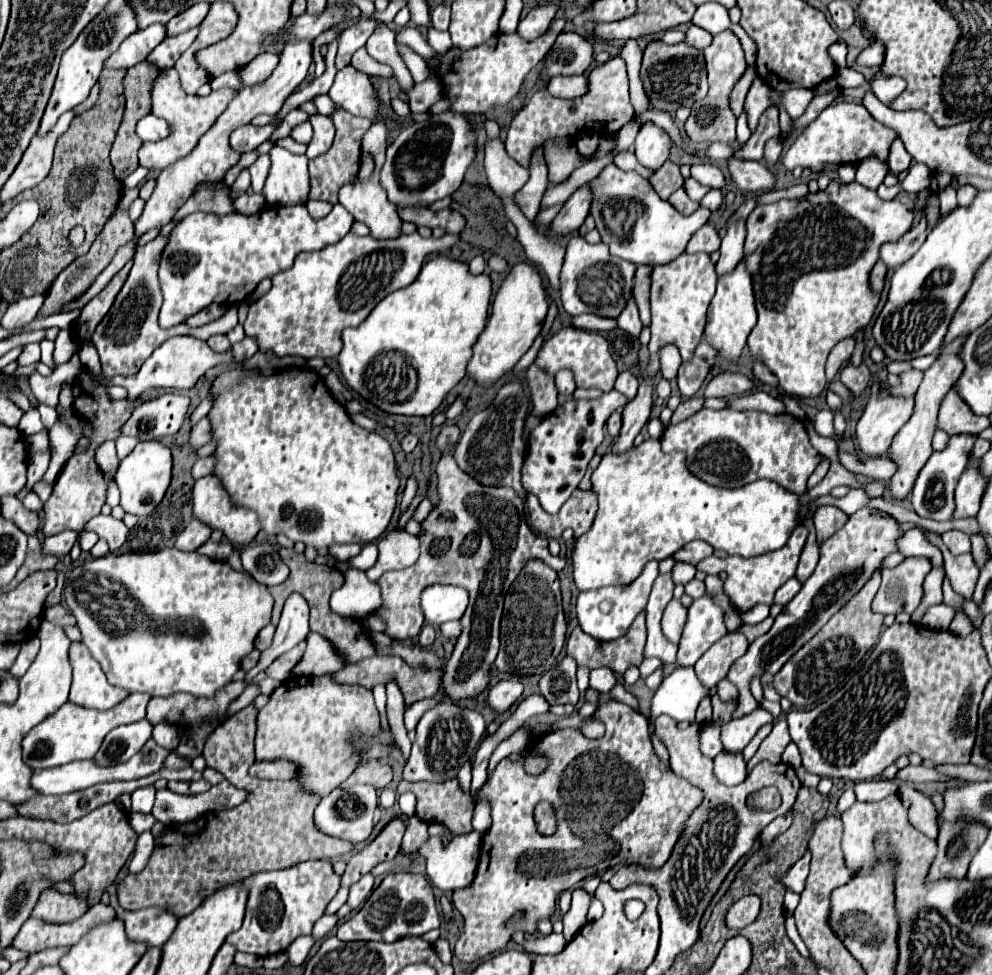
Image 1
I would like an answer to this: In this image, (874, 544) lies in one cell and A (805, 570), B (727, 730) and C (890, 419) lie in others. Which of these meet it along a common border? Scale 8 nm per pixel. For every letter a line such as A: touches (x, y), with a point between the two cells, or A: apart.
A: touches (816, 565)
B: touches (746, 715)
C: apart

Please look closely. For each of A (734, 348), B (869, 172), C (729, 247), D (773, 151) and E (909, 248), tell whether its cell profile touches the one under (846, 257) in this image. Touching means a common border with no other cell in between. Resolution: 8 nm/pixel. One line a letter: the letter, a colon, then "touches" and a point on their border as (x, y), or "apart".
A: touches (754, 299)
B: touches (864, 186)
C: touches (745, 238)
D: apart
E: touches (893, 240)

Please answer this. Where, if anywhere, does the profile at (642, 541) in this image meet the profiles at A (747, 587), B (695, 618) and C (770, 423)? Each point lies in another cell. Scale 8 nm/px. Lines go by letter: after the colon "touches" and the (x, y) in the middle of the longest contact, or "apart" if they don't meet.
A: touches (766, 552)
B: apart
C: touches (719, 486)

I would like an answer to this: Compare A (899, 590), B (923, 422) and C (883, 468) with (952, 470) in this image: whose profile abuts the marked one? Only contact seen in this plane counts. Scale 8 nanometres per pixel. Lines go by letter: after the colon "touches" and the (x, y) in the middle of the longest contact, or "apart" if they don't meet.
A: apart
B: touches (918, 474)
C: apart

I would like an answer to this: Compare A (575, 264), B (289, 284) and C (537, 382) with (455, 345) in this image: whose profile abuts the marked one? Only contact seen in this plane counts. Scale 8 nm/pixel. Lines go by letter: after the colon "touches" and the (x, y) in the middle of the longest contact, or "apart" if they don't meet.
A: apart
B: touches (374, 308)
C: apart

